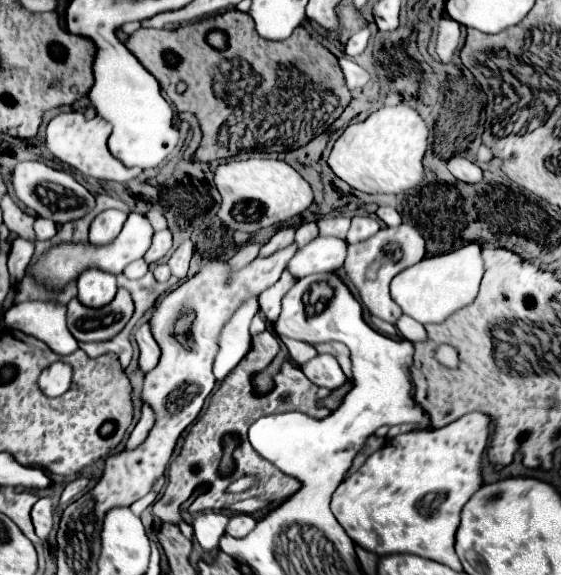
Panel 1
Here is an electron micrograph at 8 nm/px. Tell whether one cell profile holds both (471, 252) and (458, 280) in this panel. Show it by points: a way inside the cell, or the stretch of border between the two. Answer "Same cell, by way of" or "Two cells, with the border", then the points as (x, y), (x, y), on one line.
Same cell, by way of (467, 266)

